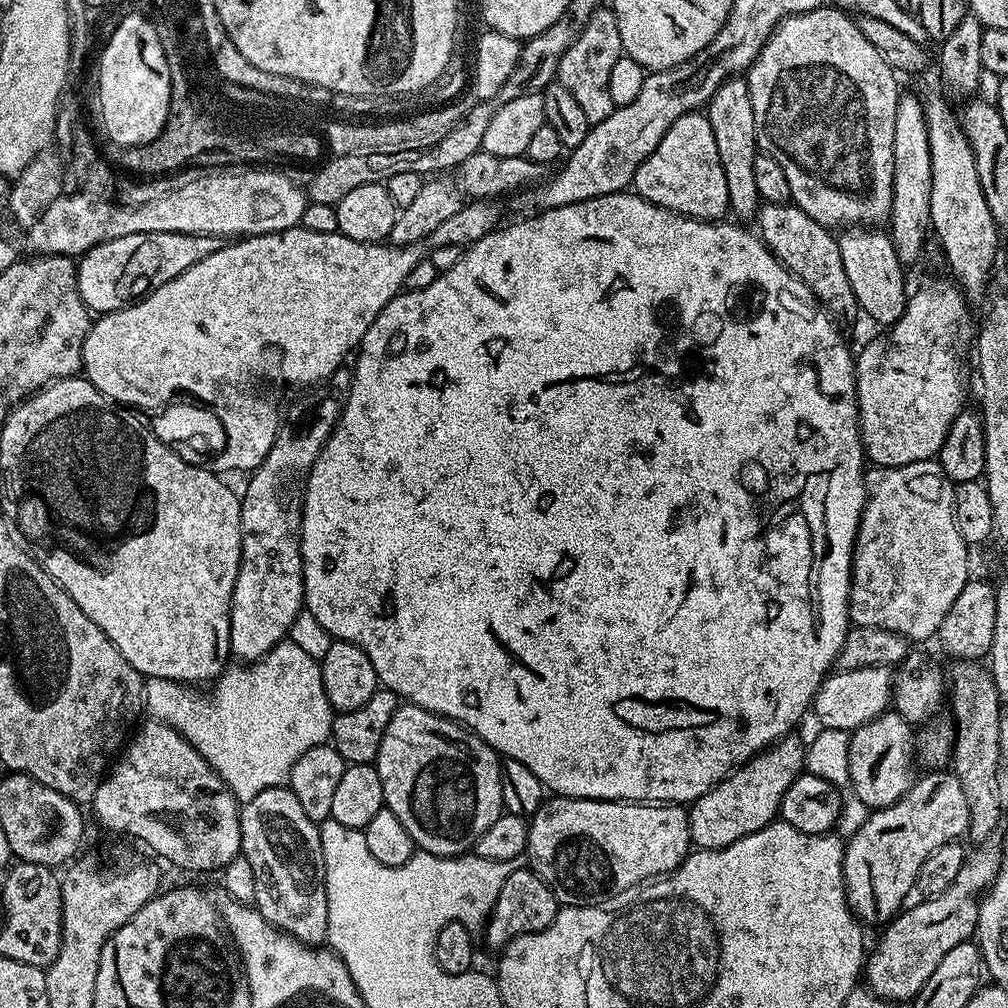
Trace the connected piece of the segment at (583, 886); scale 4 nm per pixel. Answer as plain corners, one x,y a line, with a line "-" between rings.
557,796
545,799
538,811
530,817
528,825
528,847
526,849
526,860
533,872
541,876
546,886
556,896
561,905
569,908
590,908
603,905
611,896
624,892
627,888
635,889
645,882
651,882
661,876
667,876
683,862
690,849
693,847
688,825
688,812
678,804
654,804
651,802
617,802
614,800
579,800
573,796

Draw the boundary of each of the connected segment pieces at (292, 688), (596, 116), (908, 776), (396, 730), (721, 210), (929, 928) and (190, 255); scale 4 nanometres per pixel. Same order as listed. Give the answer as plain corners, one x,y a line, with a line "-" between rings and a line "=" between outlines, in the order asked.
292,638
275,644
258,661
236,666
240,668
232,667
225,667
220,673
212,696
203,696
200,693
203,691
187,684
175,684
173,680
149,679
144,685
144,707
153,721
160,721
177,731
217,772
236,799
243,802
267,788
281,787
294,762
298,762
306,750
329,743
334,710
326,698
316,656
295,644
=
608,6
590,14
590,22
586,22
582,34
578,34
570,50
562,54
562,62
556,71
556,80
562,86
566,86
570,94
574,94
578,106
582,106
582,114
586,114
589,125
610,118
610,114
616,109
614,98
610,98
610,69
623,55
622,34
618,34
616,15
=
895,710
884,712
878,718
857,728
849,735
848,745
850,746
848,784
850,789
852,788
851,795
862,801
868,809
890,806
901,800
912,789
914,777
917,775
917,765
914,763
918,756
916,736
913,725
909,724
906,718
899,716
=
404,702
397,707
394,718
390,718
386,734
382,734
382,746
378,746
374,763
378,778
382,778
384,803
394,818
406,826
413,845
435,856
462,856
475,849
478,838
482,838
504,812
500,761
495,750
463,724
=
700,110
682,114
682,118
678,118
674,126
666,130
666,134
662,134
662,142
658,142
654,154
650,154
650,158
646,158
638,166
631,187
643,200
649,200
650,203
662,206
671,212
677,212
679,216
692,216
696,220
713,222
723,221
730,212
726,190
726,170
722,170
722,158
718,158
714,130
710,130
707,115
=
977,847
977,852
965,859
958,878
954,878
954,882
950,882
942,894
921,899
921,904
913,908
905,907
899,915
888,921
881,931
885,932
881,934
876,949
867,953
862,969
866,980
868,976
866,987
869,992
883,1000
911,1001
918,990
922,990
926,978
934,974
938,962
946,958
948,951
975,937
980,898
994,882
1000,869
1001,849
990,847
=
126,234
126,238
114,238
110,242
102,242
94,246
83,256
79,257
76,269
76,281
80,297
86,307
93,313
103,314
117,312
129,308
137,300
143,300
149,292
158,290
166,282
178,278
194,262
206,258
211,252
221,247
222,240
219,236
199,236
198,234

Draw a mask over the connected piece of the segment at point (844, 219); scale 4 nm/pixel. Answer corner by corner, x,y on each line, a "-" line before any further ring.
835,7
815,8
802,14
787,16
772,37
762,46
758,58
746,73
750,90
750,106
754,106
754,126
756,127
756,147
761,153
778,161
782,171
790,182
791,203
797,204
810,218
823,224
829,230
840,230
845,226
863,226
875,229
887,225
892,216
892,199
894,198
894,114
902,95
896,89
897,73
888,65
886,58
874,50
874,46
862,34
859,23
849,13

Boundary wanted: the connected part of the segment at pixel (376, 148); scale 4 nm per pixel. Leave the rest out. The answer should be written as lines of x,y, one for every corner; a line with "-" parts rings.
461,94
448,104
442,104
439,108
431,108
428,112
417,112
415,116
401,116
388,118
384,124
332,124
328,128
326,144
332,156
342,154
358,154
359,152
381,152
382,154
406,154
407,152
423,152
433,148
472,107
477,104
477,99
471,94

